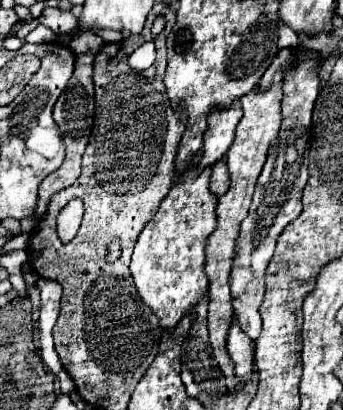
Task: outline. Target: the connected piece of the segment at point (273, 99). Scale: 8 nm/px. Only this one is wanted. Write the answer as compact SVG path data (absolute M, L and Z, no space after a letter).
M274 79L274 87L270 87L268 91L258 91L252 89L250 93L246 93L244 97L240 97L242 103L242 119L236 127L236 137L234 143L230 147L230 151L226 153L226 165L230 171L230 187L228 191L218 199L216 203L216 229L212 231L212 235L206 239L206 261L204 261L204 273L208 277L208 295L210 295L210 303L208 303L208 331L210 331L210 345L214 351L214 357L226 377L226 385L232 391L238 381L234 377L232 371L232 363L226 351L226 327L230 327L230 319L234 315L232 309L232 297L230 297L230 267L232 267L232 257L234 257L234 239L238 237L238 227L242 223L242 219L246 217L246 211L250 207L252 195L254 195L254 187L256 187L256 179L262 171L262 163L266 161L266 153L270 147L270 141L276 137L278 129L280 129L280 101L282 101L282 83L278 83L278 79Z

